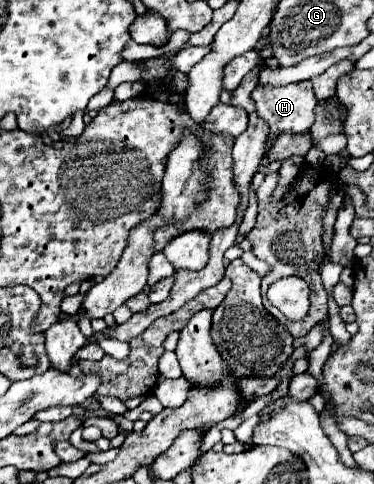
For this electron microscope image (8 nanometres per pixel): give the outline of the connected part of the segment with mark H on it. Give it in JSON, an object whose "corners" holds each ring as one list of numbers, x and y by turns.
{"corners":[[297,82,297,84,287,84,287,86,257,86,251,94,251,98,257,104,257,114,259,118,263,118,269,128,271,128,271,140,269,140,269,148,275,142,277,134,283,130,291,130,295,134,305,134,309,132,313,120,315,120,315,96,313,96,313,88,311,82]]}

